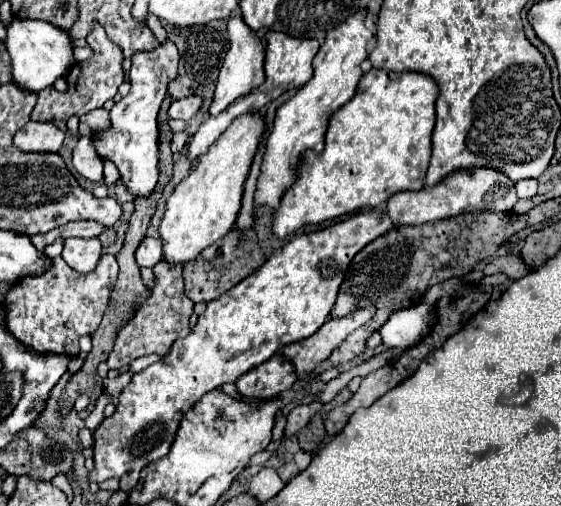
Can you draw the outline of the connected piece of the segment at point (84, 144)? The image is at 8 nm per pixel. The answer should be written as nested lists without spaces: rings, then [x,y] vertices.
[[[80,136],[76,148],[74,148],[74,158],[72,158],[76,170],[88,178],[88,180],[102,180],[102,158],[94,154],[94,140]]]

